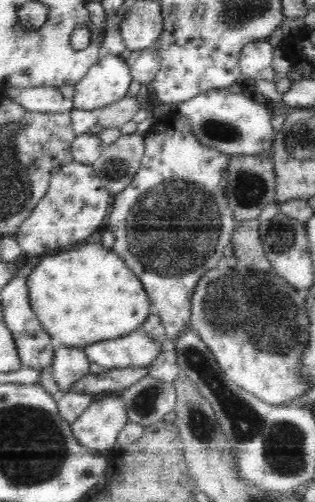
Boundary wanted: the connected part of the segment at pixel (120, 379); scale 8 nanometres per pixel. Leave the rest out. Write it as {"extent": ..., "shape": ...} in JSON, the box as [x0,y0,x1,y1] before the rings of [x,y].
{"extent":[71,367,149,399],"shape":[[[127,367],[127,369],[106,369],[100,375],[87,374],[76,381],[71,389],[77,393],[92,395],[95,399],[109,393],[120,393],[125,387],[137,383],[147,376],[149,367]]]}

